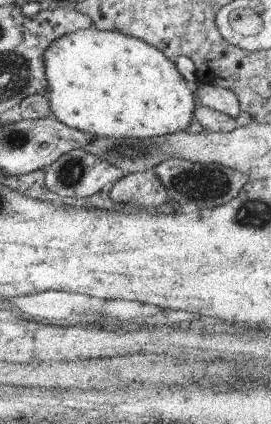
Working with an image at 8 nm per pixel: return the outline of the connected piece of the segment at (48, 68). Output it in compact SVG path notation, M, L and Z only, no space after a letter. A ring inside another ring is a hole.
M88 27L65 33L45 47L42 58L46 80L46 96L51 116L69 128L97 137L144 139L176 133L192 121L194 92L177 68L161 51L144 40L121 31L102 31Z

